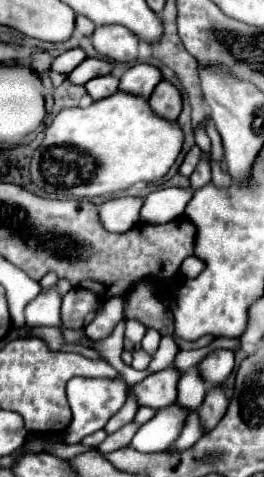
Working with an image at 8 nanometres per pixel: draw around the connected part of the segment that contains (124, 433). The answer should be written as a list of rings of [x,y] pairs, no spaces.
[[[130,422],[130,424],[126,424],[126,426],[122,426],[118,432],[108,434],[108,438],[98,446],[98,450],[106,454],[106,452],[118,450],[118,448],[122,448],[122,446],[128,446],[130,440],[132,440],[132,436],[134,436],[134,432],[136,432],[138,428],[140,428],[138,422]]]

